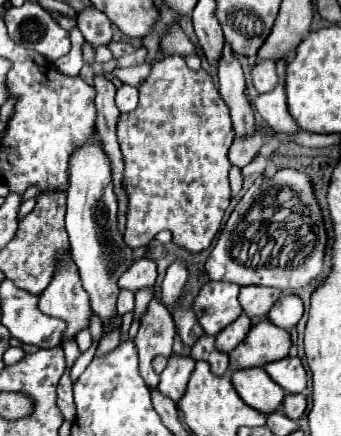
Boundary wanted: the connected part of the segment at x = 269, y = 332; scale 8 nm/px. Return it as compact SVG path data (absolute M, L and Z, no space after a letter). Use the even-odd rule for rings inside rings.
M268 319L252 325L246 339L230 351L230 371L264 367L266 363L288 357L290 333L274 327Z

